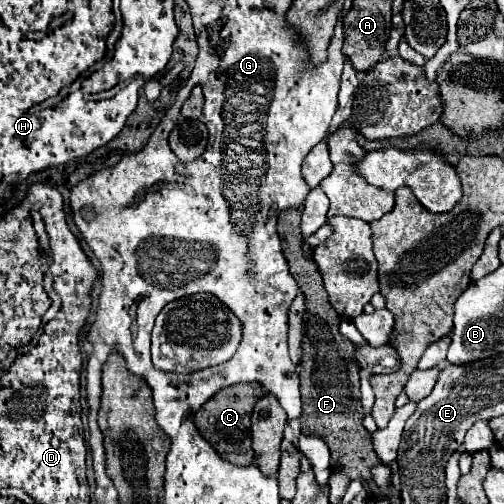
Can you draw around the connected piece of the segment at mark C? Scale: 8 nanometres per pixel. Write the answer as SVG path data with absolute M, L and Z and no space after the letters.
M258 381L252 383L238 383L226 389L220 389L214 397L210 397L202 409L194 415L194 423L202 437L230 463L234 465L250 465L254 463L252 439L250 439L250 413L256 401L262 397L262 385Z

